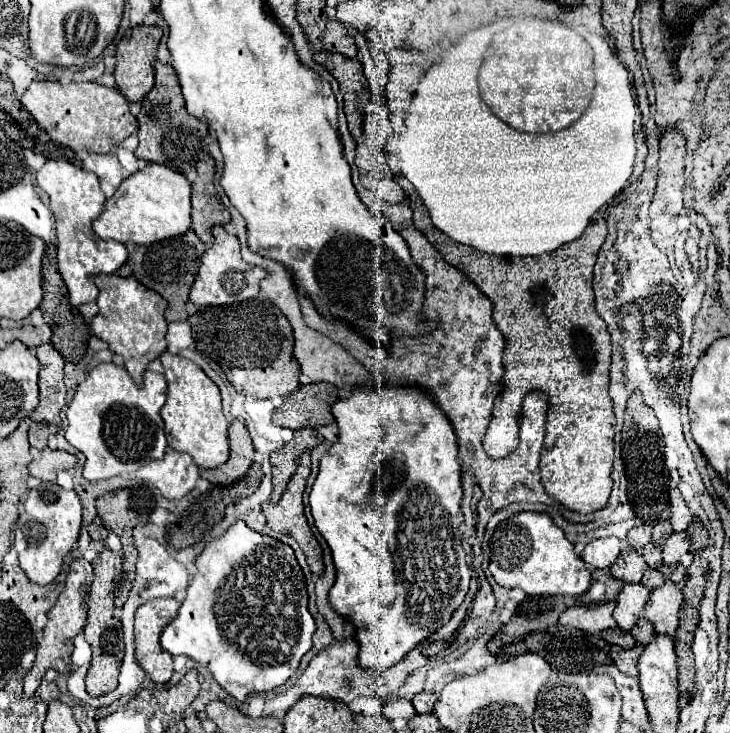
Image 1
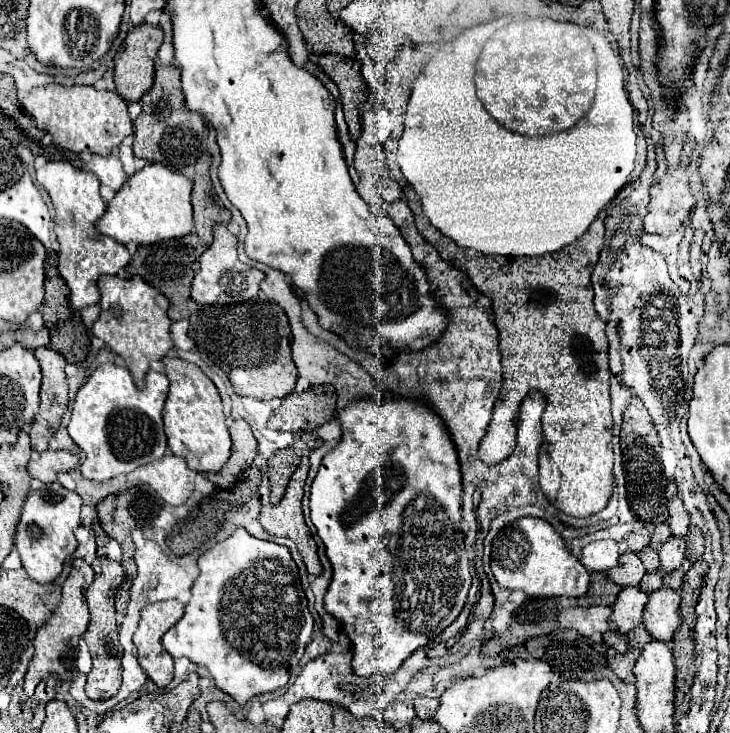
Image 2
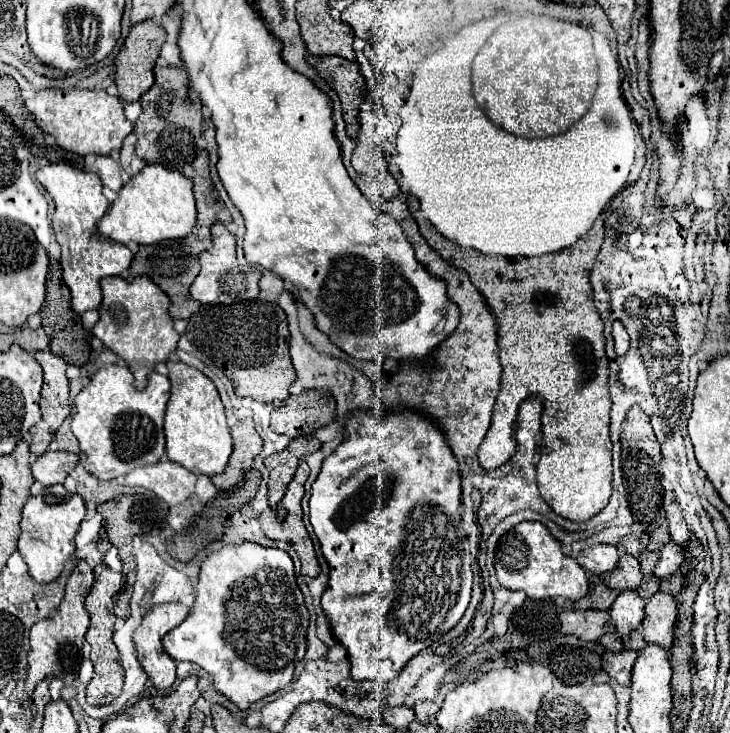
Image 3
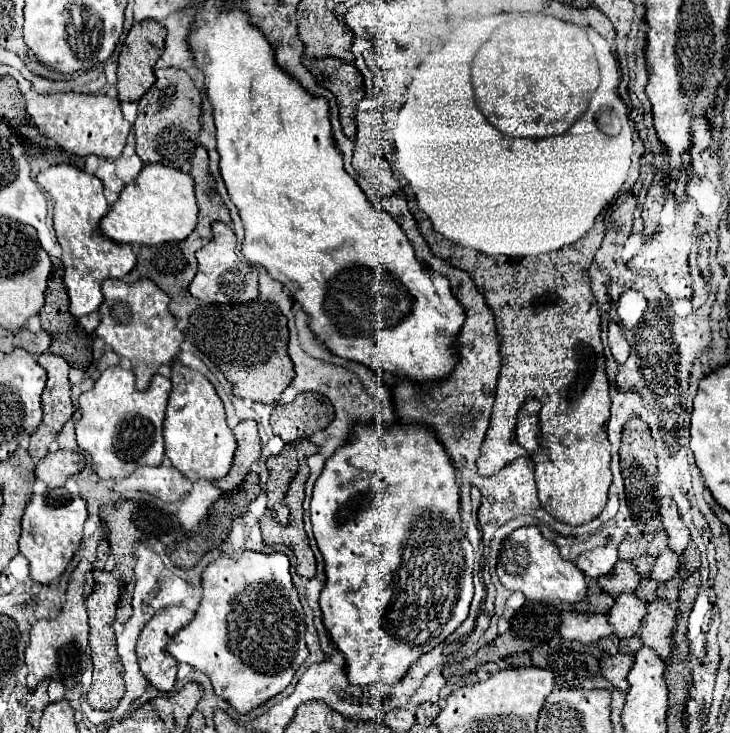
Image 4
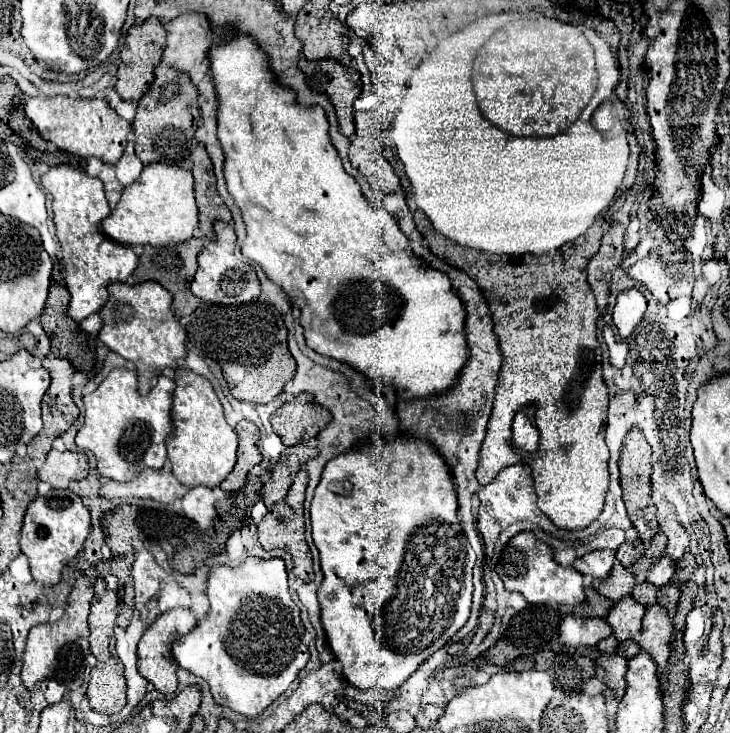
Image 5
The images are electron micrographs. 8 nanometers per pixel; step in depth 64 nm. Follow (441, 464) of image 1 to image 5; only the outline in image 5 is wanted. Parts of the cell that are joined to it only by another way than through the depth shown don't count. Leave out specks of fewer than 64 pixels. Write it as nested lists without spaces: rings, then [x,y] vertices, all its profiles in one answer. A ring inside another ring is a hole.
[[[396,438],[384,440],[380,444],[370,444],[370,446],[360,446],[354,448],[346,454],[336,456],[330,460],[324,468],[322,480],[316,486],[314,500],[312,500],[312,540],[320,552],[320,568],[324,574],[322,586],[318,588],[318,600],[320,600],[320,610],[322,610],[322,626],[326,632],[328,646],[334,654],[334,658],[342,664],[342,678],[360,688],[378,688],[378,690],[394,690],[398,688],[404,680],[408,680],[418,666],[432,656],[436,650],[440,650],[468,620],[470,616],[470,606],[472,606],[472,568],[476,554],[472,546],[468,544],[464,532],[460,530],[460,520],[458,520],[458,500],[456,500],[456,488],[454,480],[448,472],[448,466],[442,462],[442,456],[436,454],[434,446],[418,440],[418,438]]]

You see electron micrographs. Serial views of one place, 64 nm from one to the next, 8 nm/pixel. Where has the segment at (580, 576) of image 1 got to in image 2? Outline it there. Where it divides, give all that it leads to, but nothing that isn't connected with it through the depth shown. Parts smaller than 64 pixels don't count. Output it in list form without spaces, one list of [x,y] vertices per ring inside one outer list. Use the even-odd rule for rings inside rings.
[[[520,518],[498,532],[492,544],[492,572],[502,588],[520,588],[532,598],[580,598],[590,584],[590,574],[582,562],[566,550],[560,534],[540,518]]]

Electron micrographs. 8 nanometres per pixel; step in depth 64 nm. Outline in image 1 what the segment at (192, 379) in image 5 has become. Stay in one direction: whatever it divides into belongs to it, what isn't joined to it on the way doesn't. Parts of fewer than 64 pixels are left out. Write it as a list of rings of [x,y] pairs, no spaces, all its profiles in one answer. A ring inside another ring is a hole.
[[[164,352],[160,356],[164,364],[164,376],[168,380],[168,398],[162,408],[162,420],[166,426],[168,446],[176,452],[190,454],[198,468],[218,468],[230,456],[228,448],[228,422],[222,414],[218,386],[192,362],[182,356]]]

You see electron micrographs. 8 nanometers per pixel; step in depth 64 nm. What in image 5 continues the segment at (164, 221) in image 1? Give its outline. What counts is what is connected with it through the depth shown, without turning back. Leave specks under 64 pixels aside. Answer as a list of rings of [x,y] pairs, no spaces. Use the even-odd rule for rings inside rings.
[[[148,164],[140,178],[126,186],[122,200],[112,214],[102,222],[102,230],[108,238],[120,244],[150,244],[168,246],[186,242],[198,228],[198,208],[194,200],[194,178],[190,170],[170,164]]]

